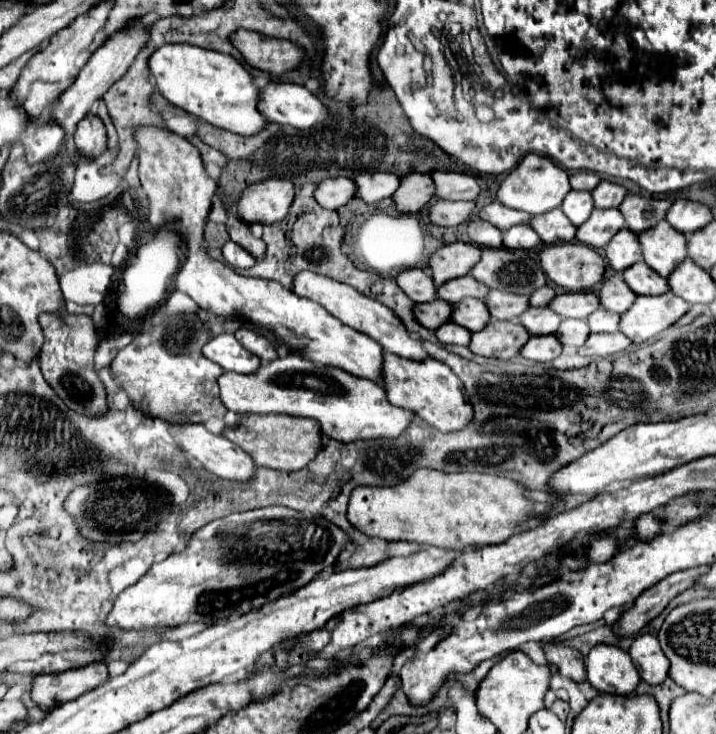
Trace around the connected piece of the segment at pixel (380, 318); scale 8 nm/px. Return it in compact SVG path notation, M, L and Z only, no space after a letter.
M303 270L293 278L293 288L291 290L301 298L309 298L309 300L321 304L331 316L335 316L343 324L371 336L389 354L395 354L395 356L401 356L401 358L407 358L407 360L415 360L415 362L425 362L427 358L431 358L427 354L427 350L423 348L423 340L413 338L409 334L407 326L399 320L399 316L395 312L391 312L391 308L383 306L381 302L377 302L373 298L367 298L365 294L359 294L359 290L355 290L355 288L347 286L347 284L341 284L341 282L335 282L335 280L327 278L327 276Z

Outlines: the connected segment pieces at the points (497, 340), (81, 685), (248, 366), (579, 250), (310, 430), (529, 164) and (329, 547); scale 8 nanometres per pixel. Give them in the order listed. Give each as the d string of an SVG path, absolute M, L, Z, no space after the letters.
M489 322L483 330L473 332L469 348L485 358L511 360L519 354L531 334L517 322Z
M93 662L83 668L65 670L59 674L43 674L33 680L33 702L43 708L55 708L63 702L75 700L81 694L101 686L109 680L107 664Z
M219 334L213 336L205 346L203 346L203 356L219 364L223 370L239 372L239 374L249 374L255 370L261 362L255 358L251 352L247 352L239 340L235 340L233 334Z
M579 242L545 246L539 252L539 260L545 274L567 290L593 288L601 284L607 268L605 258L599 252Z
M237 416L237 426L227 426L223 436L239 444L251 458L255 458L257 466L283 470L283 472L297 472L303 470L311 460L315 460L317 452L323 448L323 432L319 422L313 418L295 418L295 416Z
M527 154L519 162L519 166L515 170L511 170L507 174L507 178L501 182L497 198L507 208L523 210L523 212L529 212L531 216L537 216L537 214L545 214L545 212L561 206L561 202L569 194L569 190L571 190L569 174L563 168L559 168L557 164L553 164L547 156Z
M267 506L229 514L199 528L191 536L185 550L155 562L139 582L125 588L113 602L111 626L121 630L159 630L187 622L217 622L229 618L231 614L241 616L311 582L319 570L335 564L337 556L345 548L345 542L347 536L329 520L309 518L303 512L285 506Z

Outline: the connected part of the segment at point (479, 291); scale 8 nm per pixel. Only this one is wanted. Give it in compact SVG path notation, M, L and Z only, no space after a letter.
M463 276L463 278L453 278L451 282L445 282L439 286L439 298L455 304L461 302L467 296L473 298L485 298L489 294L489 288L481 282L477 282L473 276Z

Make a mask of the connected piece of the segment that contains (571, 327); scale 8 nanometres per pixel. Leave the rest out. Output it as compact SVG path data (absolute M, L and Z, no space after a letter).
M563 320L563 326L559 326L557 330L557 338L559 342L563 342L563 346L581 348L589 338L587 320Z

